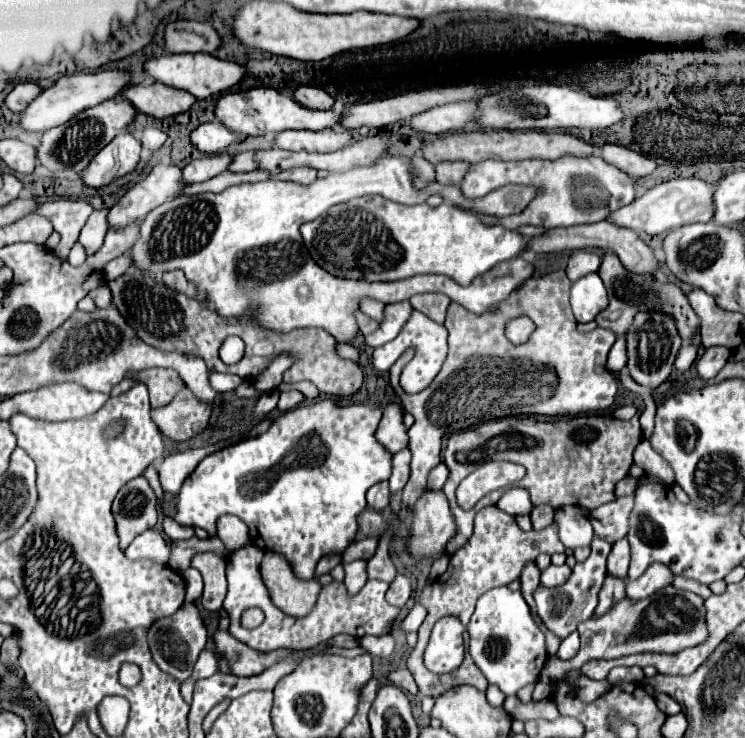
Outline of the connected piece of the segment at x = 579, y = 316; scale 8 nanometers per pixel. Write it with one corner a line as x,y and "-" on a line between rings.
586,274
572,284
570,304
576,322
592,322
608,308
608,292
598,274

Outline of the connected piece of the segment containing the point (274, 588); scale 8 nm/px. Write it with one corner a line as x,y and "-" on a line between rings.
266,552
260,574
264,580
264,586
272,598
272,602
290,616
304,616
312,606
316,604
316,594
320,592
318,582
304,582
298,580
290,568
290,564
284,560
284,556

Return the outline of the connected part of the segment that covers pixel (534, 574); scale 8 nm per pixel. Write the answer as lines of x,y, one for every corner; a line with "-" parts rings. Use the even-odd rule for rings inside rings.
534,560
528,562
528,566
524,566
524,570
522,570
522,574
520,574
520,584
522,584
522,596
524,596
526,604
530,606
532,616
536,618
536,622
540,622
538,616
536,616
536,602
534,602
534,598
532,598
534,588
540,584
540,570
538,570
538,566
536,566

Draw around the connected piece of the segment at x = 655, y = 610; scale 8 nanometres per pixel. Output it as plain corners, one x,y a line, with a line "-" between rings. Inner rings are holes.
666,586
666,590
658,590
646,600
630,604
626,598
618,602
608,614
602,618
590,618
578,626
580,632
580,652
572,660
560,660
556,655
549,656
544,670
540,672
542,682
550,682
562,678
568,670
580,670
580,666
592,658
620,658
638,652
662,652
674,654
688,646
698,646
708,638
708,626
704,618
704,598
694,592
678,590
674,586

